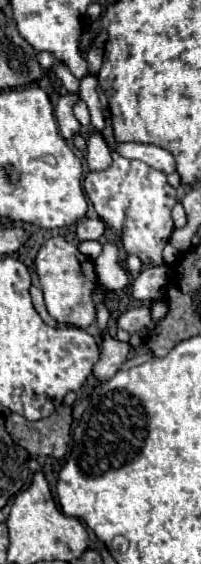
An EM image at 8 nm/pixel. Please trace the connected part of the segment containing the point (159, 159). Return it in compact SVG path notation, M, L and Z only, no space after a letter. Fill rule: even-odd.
M107 118L105 120L104 136L107 139L107 144L110 149L118 152L125 158L137 158L165 174L175 172L175 158L171 152L153 146L153 144L137 144L137 142L123 142L119 143L114 139L112 122Z

